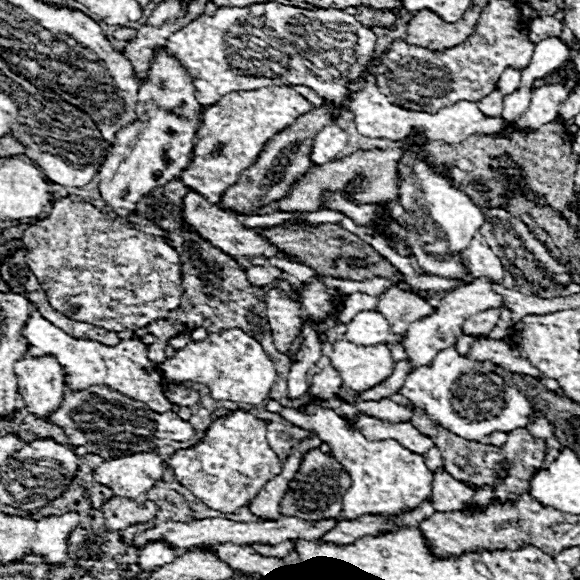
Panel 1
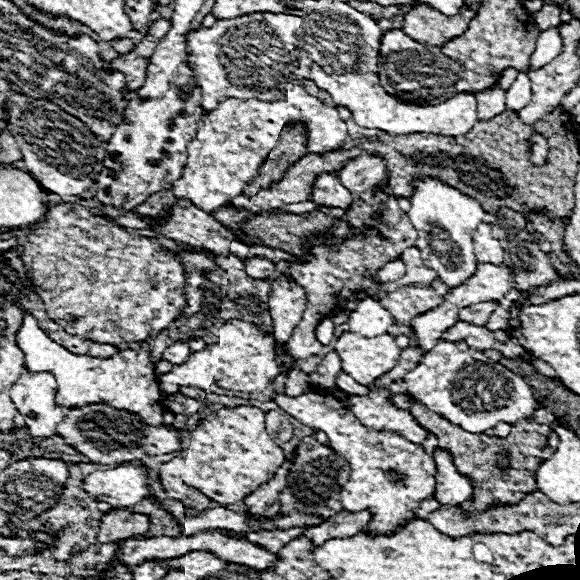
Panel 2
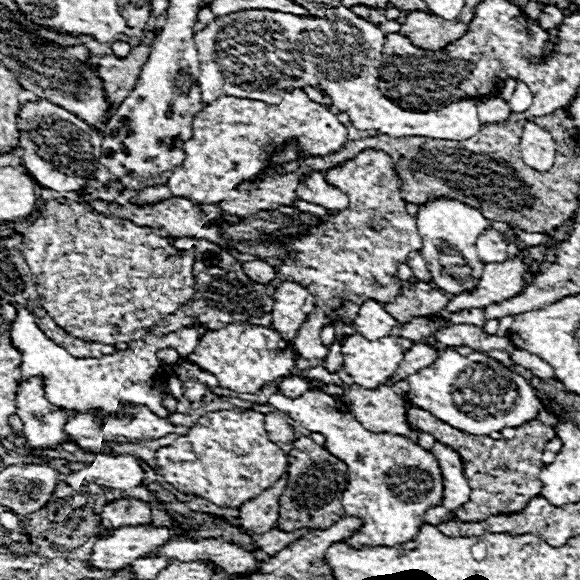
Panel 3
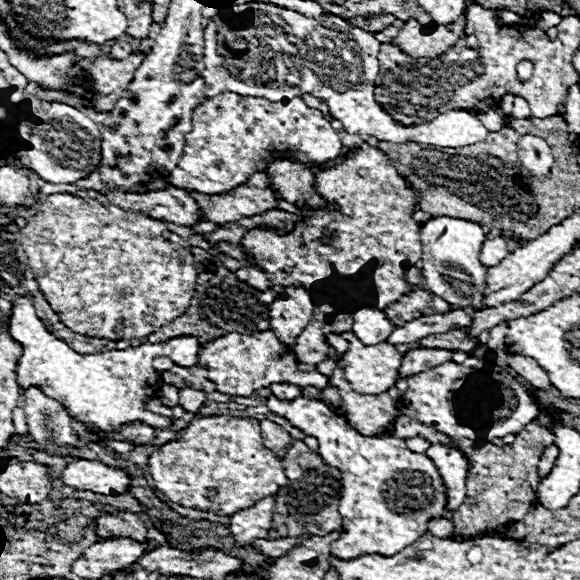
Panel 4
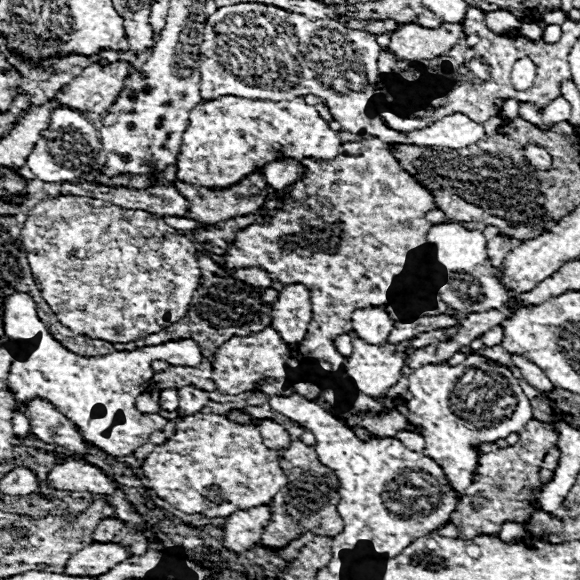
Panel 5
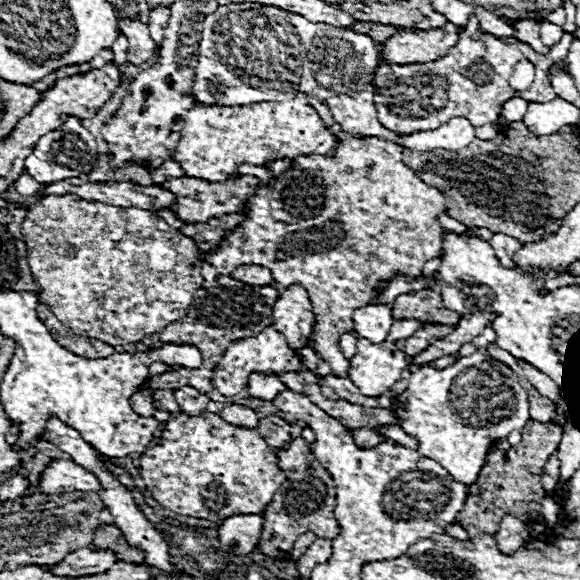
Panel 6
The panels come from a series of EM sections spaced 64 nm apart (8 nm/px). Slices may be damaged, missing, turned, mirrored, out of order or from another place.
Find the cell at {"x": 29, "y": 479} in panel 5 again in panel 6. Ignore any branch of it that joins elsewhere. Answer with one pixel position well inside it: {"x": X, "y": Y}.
{"x": 15, "y": 487}

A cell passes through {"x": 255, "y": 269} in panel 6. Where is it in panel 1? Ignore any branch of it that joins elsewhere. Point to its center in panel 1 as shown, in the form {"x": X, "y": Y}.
{"x": 260, "y": 276}

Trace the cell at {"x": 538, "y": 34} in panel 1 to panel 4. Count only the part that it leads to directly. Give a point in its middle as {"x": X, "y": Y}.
{"x": 545, "y": 22}

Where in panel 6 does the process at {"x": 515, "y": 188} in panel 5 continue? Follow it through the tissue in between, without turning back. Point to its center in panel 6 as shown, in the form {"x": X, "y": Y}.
{"x": 493, "y": 191}

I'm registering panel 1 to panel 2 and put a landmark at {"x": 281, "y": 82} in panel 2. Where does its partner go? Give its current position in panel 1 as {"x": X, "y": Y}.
{"x": 283, "y": 73}

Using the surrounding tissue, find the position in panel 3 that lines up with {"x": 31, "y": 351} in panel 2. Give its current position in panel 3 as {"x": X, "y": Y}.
{"x": 30, "y": 348}

